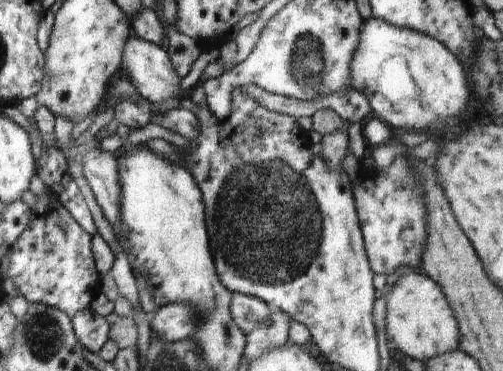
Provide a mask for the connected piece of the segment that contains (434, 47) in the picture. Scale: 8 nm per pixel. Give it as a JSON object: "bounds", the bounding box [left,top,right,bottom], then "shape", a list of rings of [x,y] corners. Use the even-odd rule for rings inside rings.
{"bounds":[350,16,472,132],"shape":[[[376,16],[364,18],[359,42],[350,62],[351,85],[363,93],[371,107],[371,116],[383,121],[394,129],[426,132],[429,125],[437,119],[458,117],[464,111],[468,96],[472,94],[472,85],[467,69],[437,39],[413,29],[393,26]]]}

